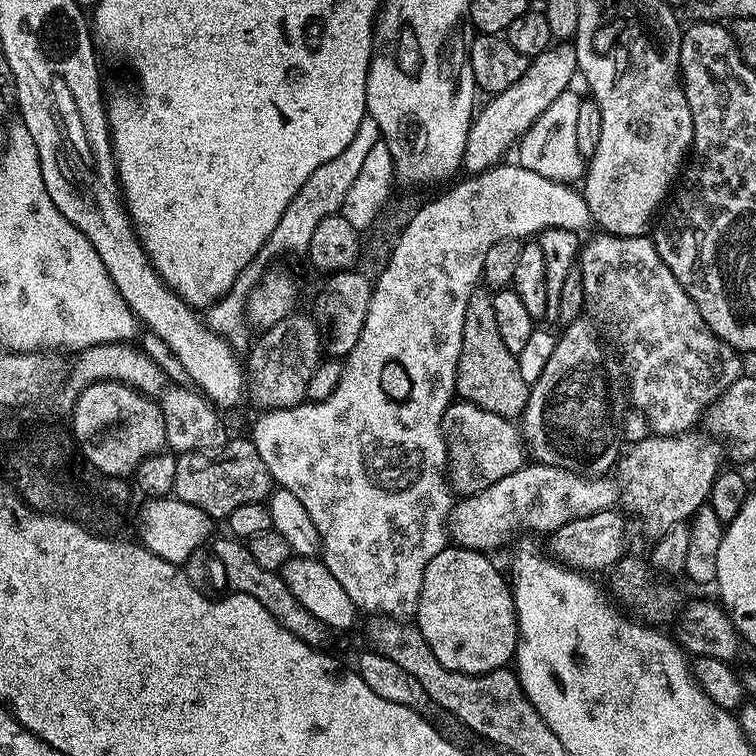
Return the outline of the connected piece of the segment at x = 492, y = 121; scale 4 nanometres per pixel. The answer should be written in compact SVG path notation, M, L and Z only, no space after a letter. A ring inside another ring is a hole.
M559 43L533 57L526 72L514 85L495 93L487 99L490 101L486 106L475 113L461 159L463 169L470 174L479 174L501 163L505 157L503 155L511 146L513 149L549 104L573 85L572 80L577 72L576 49L571 43Z

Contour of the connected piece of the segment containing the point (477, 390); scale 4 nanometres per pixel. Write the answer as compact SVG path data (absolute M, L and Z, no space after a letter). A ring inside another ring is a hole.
M477 286L470 294L470 302L466 302L466 322L462 322L462 354L458 354L456 371L459 399L474 406L482 406L482 410L490 410L490 414L515 421L523 417L524 407L528 405L529 387L518 371L516 356L510 354L510 350L506 350L502 343L492 292L487 287Z

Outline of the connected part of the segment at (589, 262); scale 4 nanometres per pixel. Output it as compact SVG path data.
M596 235L600 236L594 237L589 244L587 241L580 249L578 265L582 272L582 286L587 299L596 300L597 306L604 308L605 314L612 316L616 323L626 361L626 384L630 389L631 403L646 414L657 436L678 436L681 432L695 429L708 408L742 375L741 353L708 329L698 306L694 306L690 294L682 290L678 278L670 274L655 243L647 235Z

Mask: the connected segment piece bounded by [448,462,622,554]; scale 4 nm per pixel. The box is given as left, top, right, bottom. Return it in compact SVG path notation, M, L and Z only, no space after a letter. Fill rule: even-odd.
M525 463L514 474L506 474L502 482L494 482L494 486L486 486L486 490L473 496L464 496L453 505L448 520L451 543L488 554L519 528L551 534L571 520L615 509L622 488L612 478L608 474L585 474L549 464Z

